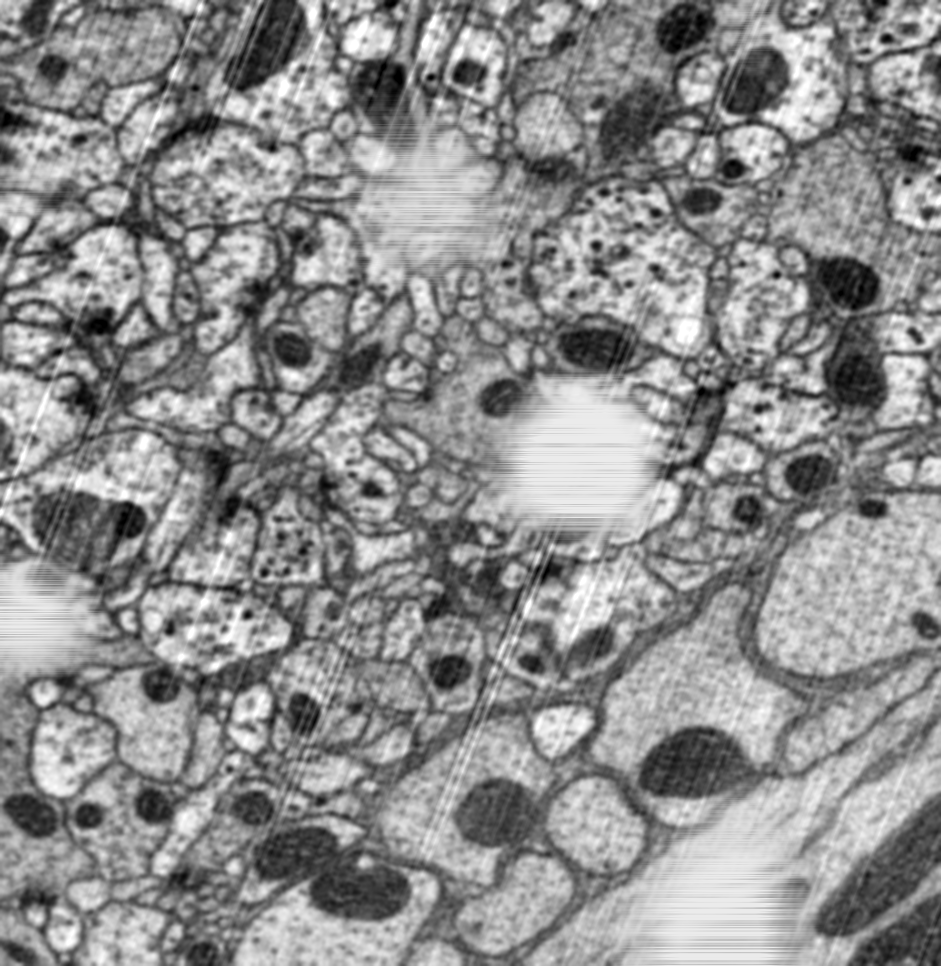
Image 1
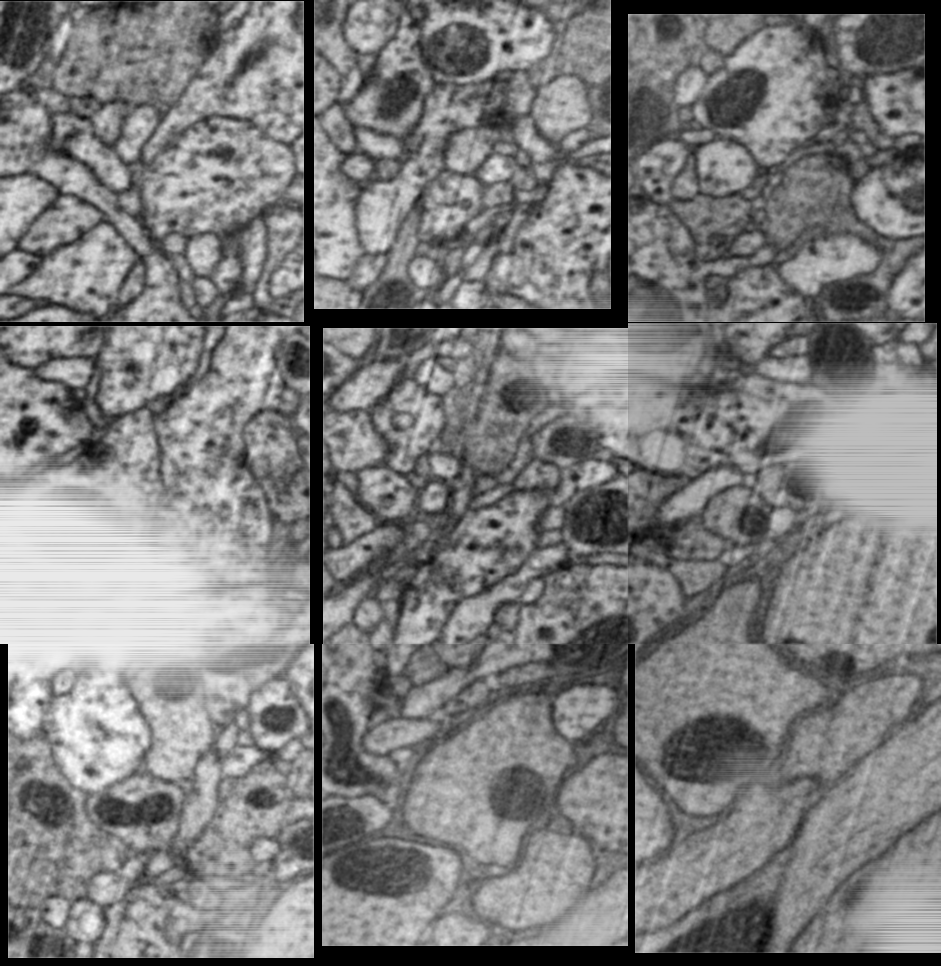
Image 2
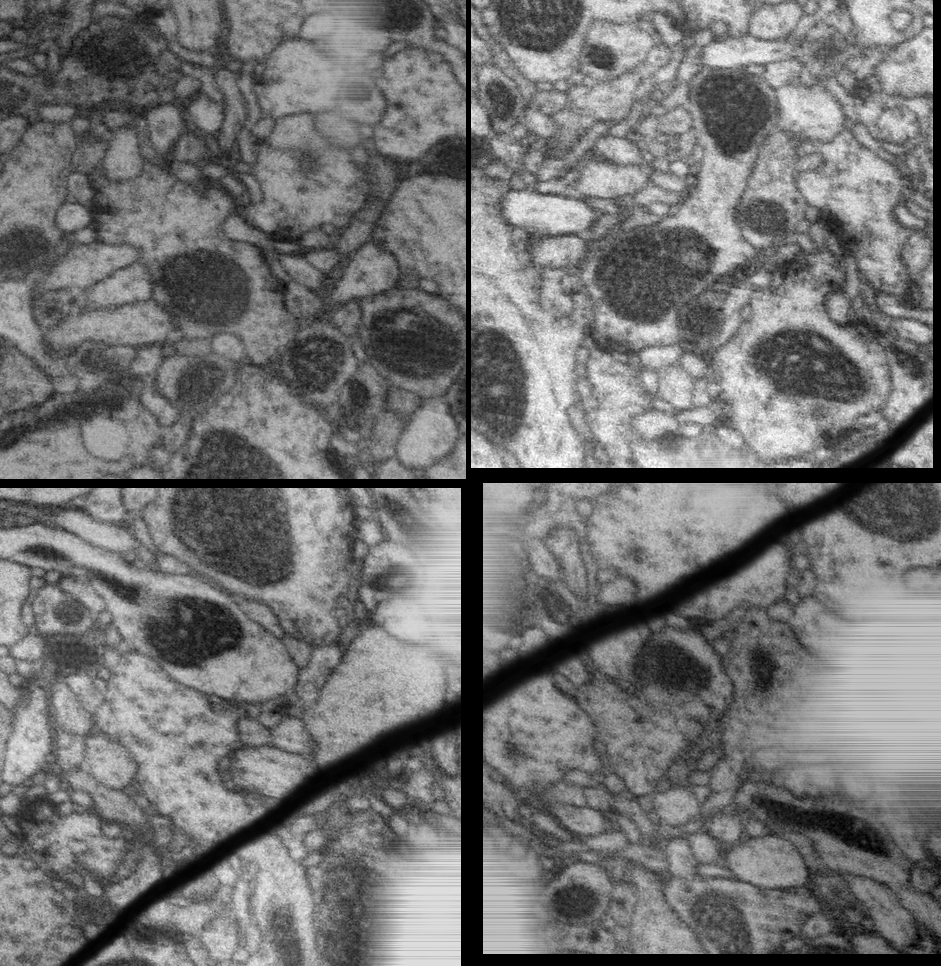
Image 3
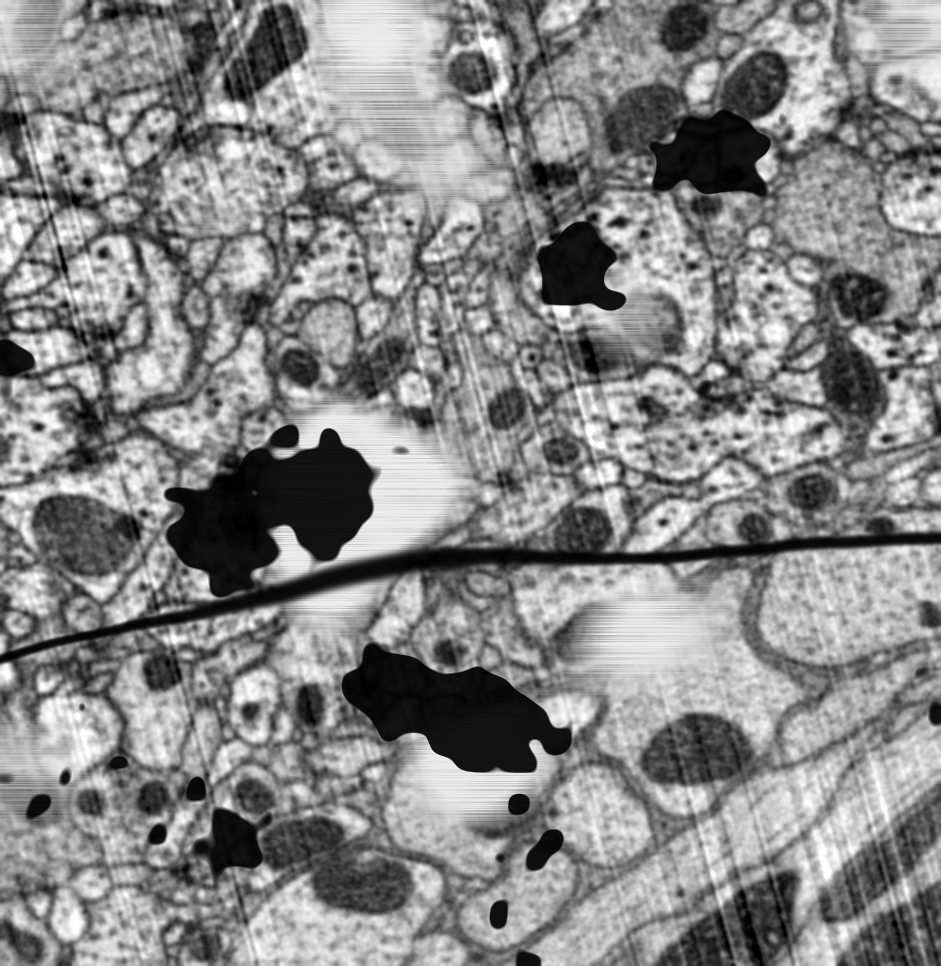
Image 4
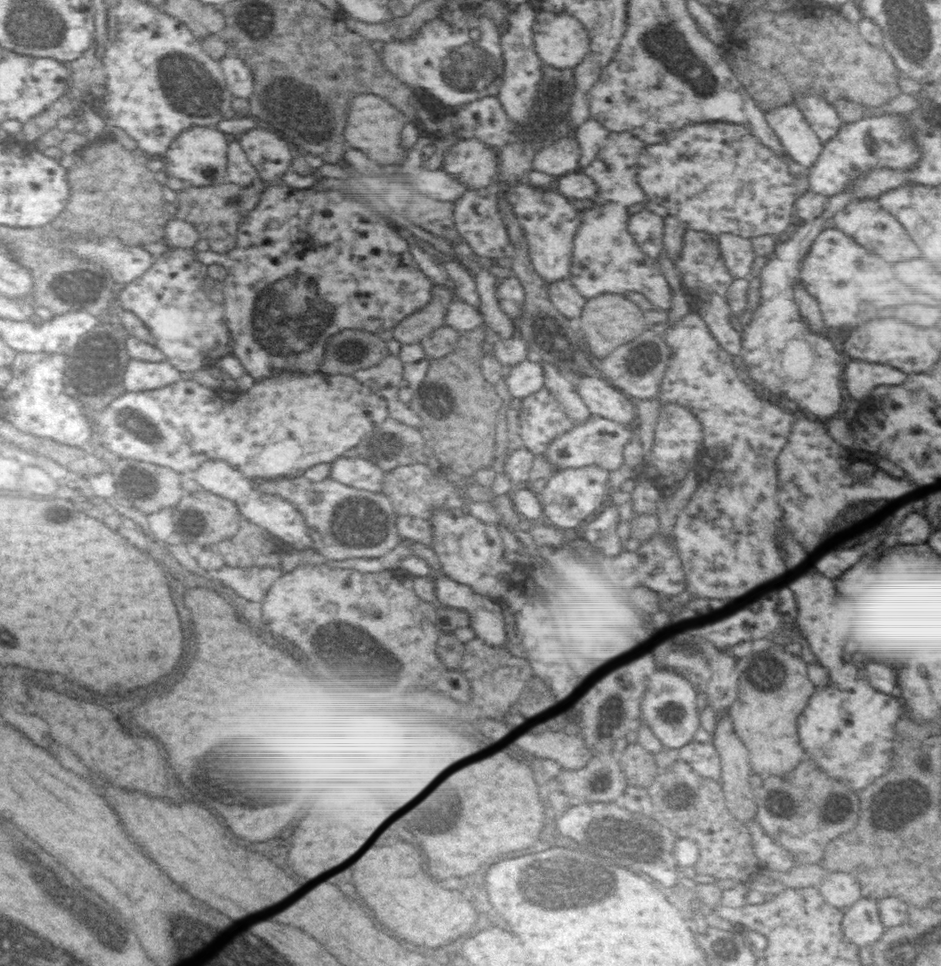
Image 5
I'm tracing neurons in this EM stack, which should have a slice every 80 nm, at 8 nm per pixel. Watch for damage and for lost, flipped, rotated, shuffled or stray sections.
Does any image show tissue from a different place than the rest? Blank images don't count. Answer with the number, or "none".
3

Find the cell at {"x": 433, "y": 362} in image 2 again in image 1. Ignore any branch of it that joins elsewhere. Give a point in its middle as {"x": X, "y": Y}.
{"x": 402, "y": 373}

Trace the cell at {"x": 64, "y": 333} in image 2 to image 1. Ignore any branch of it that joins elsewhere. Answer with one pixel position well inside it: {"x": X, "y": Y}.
{"x": 19, "y": 346}

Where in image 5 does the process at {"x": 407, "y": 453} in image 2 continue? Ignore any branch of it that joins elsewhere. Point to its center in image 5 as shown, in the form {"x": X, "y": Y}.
{"x": 541, "y": 419}

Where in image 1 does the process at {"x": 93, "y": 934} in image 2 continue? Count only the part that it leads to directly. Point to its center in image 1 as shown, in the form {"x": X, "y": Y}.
{"x": 63, "y": 931}

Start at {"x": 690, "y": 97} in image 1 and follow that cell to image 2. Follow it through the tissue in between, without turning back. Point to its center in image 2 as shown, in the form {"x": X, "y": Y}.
{"x": 690, "y": 83}

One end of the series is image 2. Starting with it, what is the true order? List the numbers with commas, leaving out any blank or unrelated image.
2, 5, 4, 1

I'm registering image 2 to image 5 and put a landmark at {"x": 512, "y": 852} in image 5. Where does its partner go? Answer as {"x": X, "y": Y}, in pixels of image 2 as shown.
{"x": 431, "y": 840}

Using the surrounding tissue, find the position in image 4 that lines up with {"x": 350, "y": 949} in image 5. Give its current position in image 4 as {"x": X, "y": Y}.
{"x": 584, "y": 950}

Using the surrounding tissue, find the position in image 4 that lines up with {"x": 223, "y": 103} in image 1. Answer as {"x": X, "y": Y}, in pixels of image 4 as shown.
{"x": 224, "y": 109}

